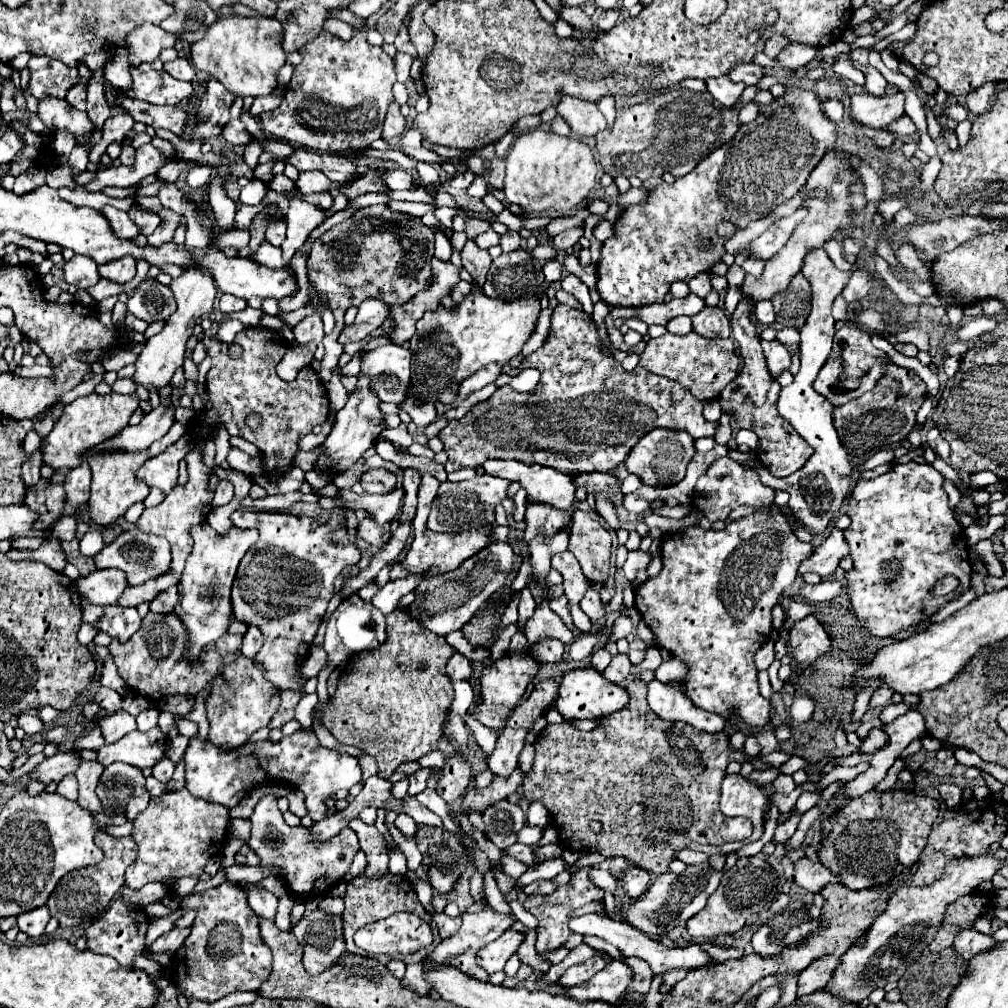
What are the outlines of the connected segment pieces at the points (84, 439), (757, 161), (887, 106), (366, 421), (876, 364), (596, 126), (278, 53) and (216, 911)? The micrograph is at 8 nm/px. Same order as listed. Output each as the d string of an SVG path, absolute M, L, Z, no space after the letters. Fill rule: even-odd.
M91 393L87 397L79 397L73 403L69 403L55 423L53 431L47 435L47 445L43 445L43 463L59 469L59 467L77 467L81 453L89 447L95 447L103 443L105 439L121 433L129 425L129 417L133 411L139 407L137 395L119 395L119 393L109 393L109 395L97 395Z
M801 87L787 89L783 97L775 97L769 105L763 105L755 121L741 125L739 133L727 145L721 145L719 149L709 153L691 173L677 177L673 185L661 183L653 191L649 191L647 203L631 205L621 213L621 217L613 225L615 235L603 243L601 259L597 263L597 291L601 299L611 307L643 307L649 303L663 303L673 281L689 283L695 275L709 271L725 253L723 245L727 239L715 233L715 223L719 221L719 217L735 223L739 229L745 229L751 221L761 219L777 205L789 201L793 195L799 193L809 173L835 145L835 141L837 125L823 113L821 101L815 97L813 91ZM701 241L705 241L707 245L699 247Z
M855 93L851 95L851 117L855 123L869 129L883 129L905 113L905 95L871 95Z
M359 375L357 391L351 393L347 405L341 411L337 411L335 425L323 443L325 451L317 457L315 469L321 469L321 471L331 469L333 475L343 473L345 469L353 467L363 457L363 453L373 445L373 441L379 437L381 431L383 431L383 413L379 411L379 399L369 387L369 379Z
M845 325L835 333L833 351L825 361L823 369L819 371L819 377L815 379L815 389L839 407L849 403L851 399L861 397L865 391L871 391L885 375L887 365L891 365L891 359L881 349L873 347L869 331Z
M563 97L557 105L557 113L571 125L577 137L591 137L607 127L603 113L597 109L597 103L577 97Z
M229 17L217 19L201 41L191 45L193 65L231 91L235 97L267 97L277 87L277 73L285 65L281 47L283 25L275 17Z
M223 883L203 893L185 895L179 907L183 911L195 911L197 917L181 951L173 955L173 981L177 985L177 991L187 999L199 1001L217 1001L235 991L257 991L261 987L261 981L271 973L271 951L259 937L259 917L247 905L243 889L233 883Z

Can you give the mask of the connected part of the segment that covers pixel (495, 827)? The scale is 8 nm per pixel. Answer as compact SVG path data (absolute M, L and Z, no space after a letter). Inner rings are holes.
M503 799L483 811L483 823L487 837L499 849L505 849L517 841L517 831L525 825L525 813L519 805Z

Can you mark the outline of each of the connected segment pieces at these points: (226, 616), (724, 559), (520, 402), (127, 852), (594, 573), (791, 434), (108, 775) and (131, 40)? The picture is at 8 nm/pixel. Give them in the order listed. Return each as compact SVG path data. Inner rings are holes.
M203 523L195 525L191 529L191 535L195 539L195 545L177 585L181 599L175 605L175 615L183 621L183 627L187 629L187 647L183 651L183 659L189 665L199 661L199 655L207 645L215 643L229 631L229 625L233 621L231 587L235 581L239 561L243 559L247 549L257 541L257 531L241 531L233 527L227 535L219 535L209 527L209 523Z
M769 507L751 513L727 523L721 531L689 527L665 535L661 545L661 573L635 589L635 609L655 633L659 645L689 665L689 675L683 681L687 697L691 697L697 707L719 713L731 725L743 729L759 729L769 721L771 707L759 693L753 655L765 641L769 641L771 609L777 605L779 595L795 581L801 561L813 555L813 547L801 543L793 533L795 519L773 517L771 511L773 509Z
M557 305L555 311L553 311L553 317L551 317L551 331L549 331L549 337L545 341L545 345L541 349L537 349L535 353L531 353L529 357L525 357L521 361L521 367L535 367L541 371L541 381L539 385L531 391L531 393L517 393L515 389L511 389L509 385L503 385L499 387L487 401L481 401L477 403L465 417L461 419L453 419L447 423L445 429L439 431L439 439L443 441L445 445L445 451L449 455L449 461L445 463L445 469L447 473L451 471L459 471L459 469L465 469L465 467L479 467L485 463L485 459L515 459L515 461L523 461L527 465L531 463L541 463L545 467L551 467L551 469L559 469L561 473L595 473L595 471L613 471L619 463L623 463L627 459L627 453L631 453L631 449L635 447L635 443L645 435L649 433L651 429L657 429L657 427L667 427L667 429L675 429L675 431L687 431L693 439L699 439L699 437L715 437L715 431L719 427L719 421L717 423L711 423L703 417L703 401L695 399L691 393L687 393L687 389L683 389L683 385L679 385L677 381L671 381L667 377L659 377L655 373L647 373L645 369L641 369L641 365L637 365L633 371L625 371L621 367L619 361L615 361L613 355L607 355L601 351L601 343L599 343L599 335L597 335L597 327L593 323L593 319L585 313L585 311L579 311L579 309L571 309L567 305Z
M97 833L95 843L103 849L105 859L93 867L85 867L85 869L77 869L77 871L67 873L59 881L59 885L55 887L55 891L51 893L51 897L47 901L51 915L59 921L61 927L85 927L85 925L93 923L107 909L113 895L125 885L125 869L137 857L135 841L131 841L131 837L117 839L107 833Z
M575 511L569 551L579 559L583 573L593 583L603 583L609 577L611 557L611 531L605 529L597 519L583 511Z
M743 297L739 301L735 313L731 315L733 339L739 347L739 353L743 359L743 369L735 377L735 381L731 381L731 385L727 385L723 389L723 393L719 393L717 401L725 413L731 413L735 417L737 425L741 429L751 429L759 435L759 447L757 447L755 455L771 471L771 475L773 477L787 477L805 465L805 461L811 457L813 449L803 441L803 437L799 437L799 433L795 433L795 429L791 429L791 423L787 419L779 417L777 409L775 409L775 401L779 397L781 385L767 371L765 357L761 351L759 331L751 319L753 305L755 303L749 297Z
M123 763L105 767L97 785L97 795L105 807L113 807L117 813L127 813L129 821L135 819L151 799L141 769Z
M145 23L133 33L127 35L127 49L129 49L129 63L141 65L151 63L159 57L159 53L167 47L175 47L177 37L171 33L165 33L161 27L153 23Z

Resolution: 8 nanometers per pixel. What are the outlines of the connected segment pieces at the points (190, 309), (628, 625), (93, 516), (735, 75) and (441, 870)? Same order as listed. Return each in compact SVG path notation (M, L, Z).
M193 267L185 269L183 275L179 279L173 279L169 287L173 289L173 295L177 301L177 311L167 319L163 331L145 343L145 349L141 351L141 355L135 361L137 371L133 375L133 381L143 385L145 389L157 389L159 391L159 389L169 385L175 369L183 365L185 341L191 337L197 321L205 313L213 311L213 303L215 303L215 295L217 295L217 287L205 269L193 269Z
M619 615L615 625L613 625L613 633L611 633L611 639L617 641L621 637L629 637L631 633L635 633L635 625L631 623L631 619L627 615Z
M147 451L143 453L105 453L105 455L95 455L89 459L93 479L91 479L91 497L87 503L89 519L93 525L109 531L117 521L125 515L125 511L137 503L143 501L149 493L149 487L137 481L137 471L139 467L147 461Z
M743 63L737 65L735 69L731 69L731 73L727 73L727 77L731 81L743 81L745 85L757 85L757 81L767 75L767 71L755 63Z
M423 825L417 829L415 837L423 855L423 865L429 873L429 883L437 893L451 891L469 865L467 857L463 855L461 841L447 829Z

